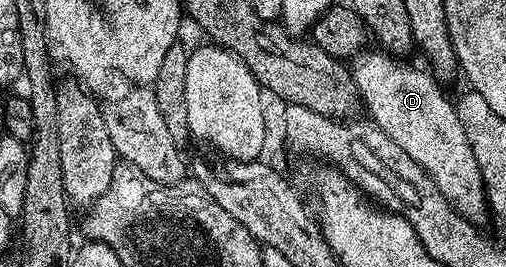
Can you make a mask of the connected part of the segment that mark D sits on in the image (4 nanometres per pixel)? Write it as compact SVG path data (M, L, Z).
M387 53L367 54L360 54L354 60L355 67L353 63L350 68L365 111L367 107L372 121L411 158L408 160L414 166L433 180L460 215L473 224L482 224L482 219L489 215L486 189L456 104L447 100L443 92L446 90L430 70L406 67L403 61Z

